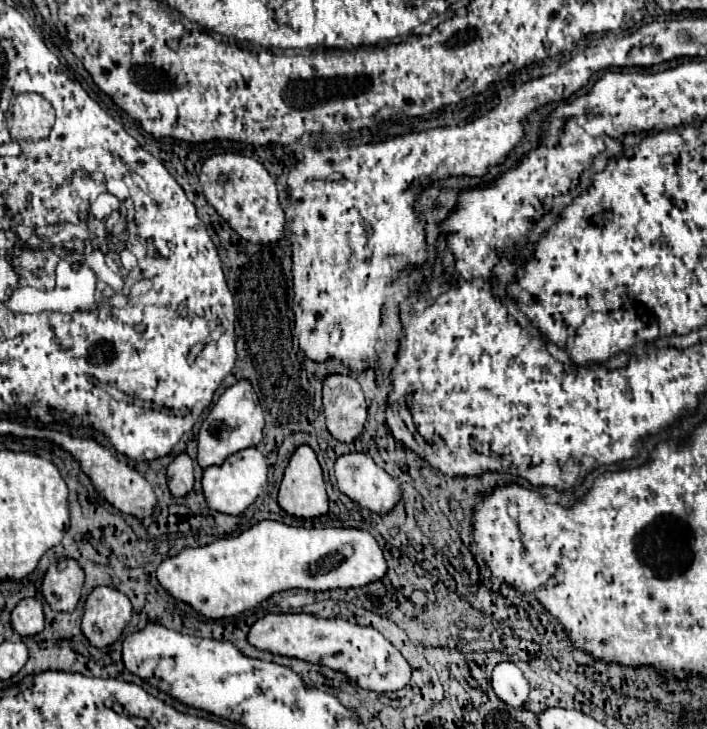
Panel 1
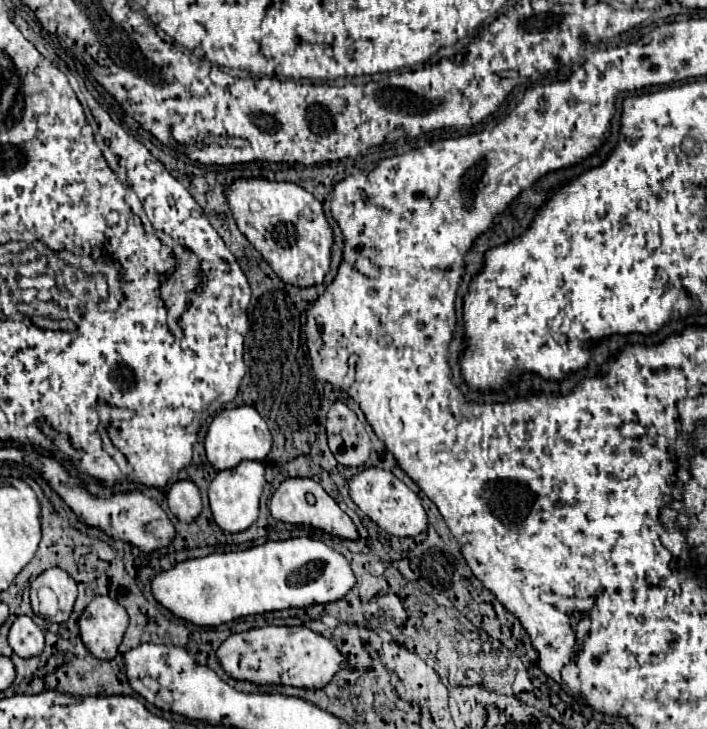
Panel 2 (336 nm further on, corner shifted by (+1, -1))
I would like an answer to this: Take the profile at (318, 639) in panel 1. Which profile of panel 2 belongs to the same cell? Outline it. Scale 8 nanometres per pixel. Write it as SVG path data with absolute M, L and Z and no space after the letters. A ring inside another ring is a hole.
M264 626L232 634L222 642L216 658L224 672L234 680L246 680L258 686L284 684L294 688L324 688L340 670L344 656L336 646L304 626Z

